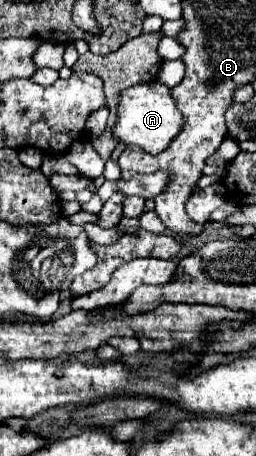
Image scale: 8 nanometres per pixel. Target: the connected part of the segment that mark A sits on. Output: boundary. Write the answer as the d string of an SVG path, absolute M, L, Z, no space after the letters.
M159 82L135 84L131 88L125 88L123 94L117 96L117 122L113 126L113 138L121 144L135 144L149 154L159 154L167 148L181 126L183 118L171 98L171 92Z

